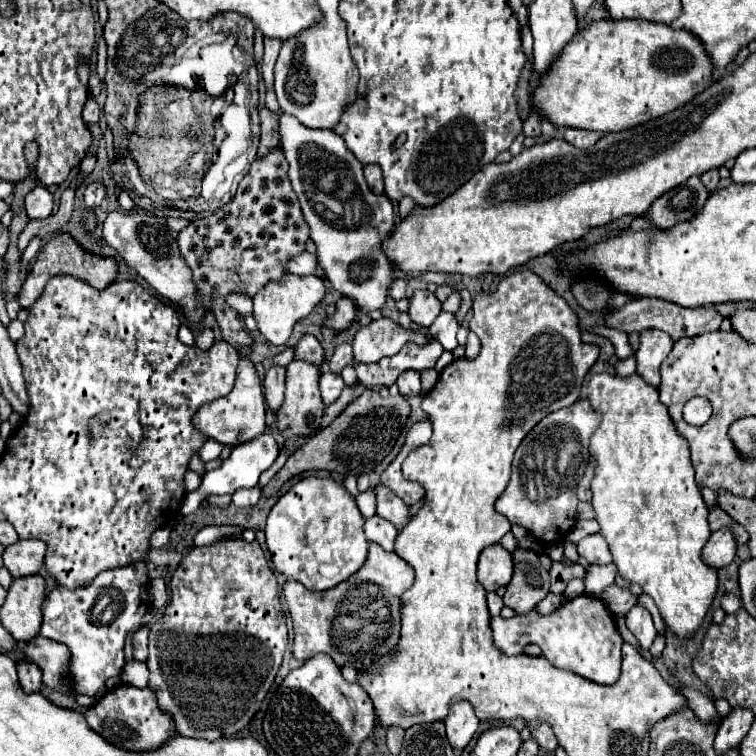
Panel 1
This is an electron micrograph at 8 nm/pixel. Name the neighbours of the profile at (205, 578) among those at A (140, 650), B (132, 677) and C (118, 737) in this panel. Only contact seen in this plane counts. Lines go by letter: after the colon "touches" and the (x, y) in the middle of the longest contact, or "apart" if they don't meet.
A: touches (148, 643)
B: touches (148, 673)
C: touches (163, 710)

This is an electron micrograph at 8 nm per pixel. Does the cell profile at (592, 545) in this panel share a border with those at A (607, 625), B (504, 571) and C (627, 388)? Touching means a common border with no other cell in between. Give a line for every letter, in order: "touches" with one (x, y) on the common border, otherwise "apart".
A: apart
B: apart
C: touches (607, 545)

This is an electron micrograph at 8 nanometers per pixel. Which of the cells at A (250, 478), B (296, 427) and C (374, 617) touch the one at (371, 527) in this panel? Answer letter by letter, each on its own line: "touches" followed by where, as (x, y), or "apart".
A: apart
B: apart
C: touches (381, 547)

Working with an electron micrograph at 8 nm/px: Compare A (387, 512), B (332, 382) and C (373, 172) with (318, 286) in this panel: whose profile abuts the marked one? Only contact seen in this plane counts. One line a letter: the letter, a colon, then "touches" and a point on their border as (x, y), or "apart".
A: apart
B: apart
C: apart

